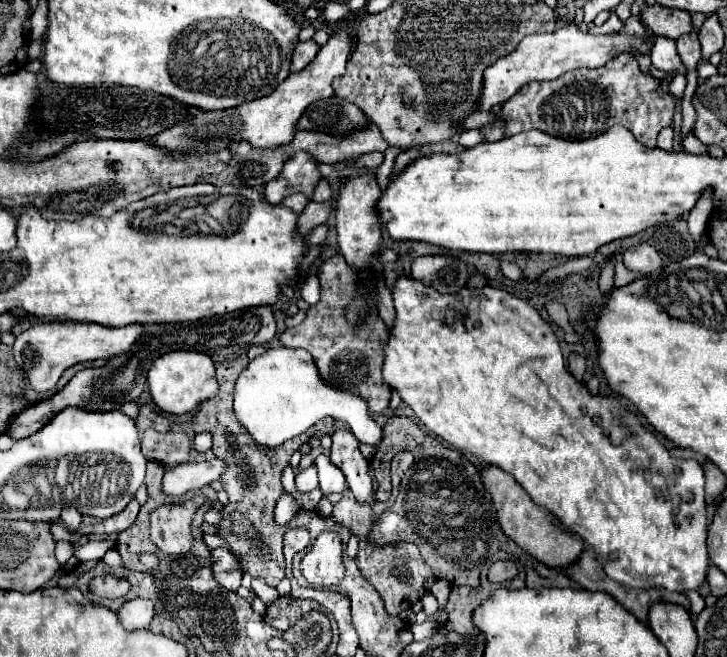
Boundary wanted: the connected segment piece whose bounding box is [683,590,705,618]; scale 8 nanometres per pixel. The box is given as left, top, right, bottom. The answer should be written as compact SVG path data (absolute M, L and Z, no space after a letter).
M691 590L691 592L683 592L683 594L691 600L691 610L693 610L693 618L695 618L695 616L705 608L705 598L699 596L699 594L693 592L693 590Z

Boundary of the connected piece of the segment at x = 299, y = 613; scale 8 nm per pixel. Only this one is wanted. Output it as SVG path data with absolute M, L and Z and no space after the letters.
M283 596L283 598L279 598L279 600L275 600L273 604L267 606L265 620L273 628L277 628L279 632L287 632L297 620L301 620L311 610L325 612L325 608L321 608L317 602L311 602L311 600L293 600L289 596Z

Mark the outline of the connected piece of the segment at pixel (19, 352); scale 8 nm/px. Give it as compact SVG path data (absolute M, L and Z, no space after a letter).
M35 320L29 330L17 336L13 344L13 354L19 368L27 374L31 386L37 392L47 392L55 388L57 380L69 366L123 354L141 336L141 332L143 328L139 324L109 328L109 326L97 326L93 322L81 322L81 326L69 326L69 322L37 322Z

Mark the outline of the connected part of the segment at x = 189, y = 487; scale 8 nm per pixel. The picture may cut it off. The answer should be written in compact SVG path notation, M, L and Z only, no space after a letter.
M219 458L207 462L185 462L181 466L169 468L163 478L163 490L171 496L181 496L185 492L199 490L225 472L225 462Z

